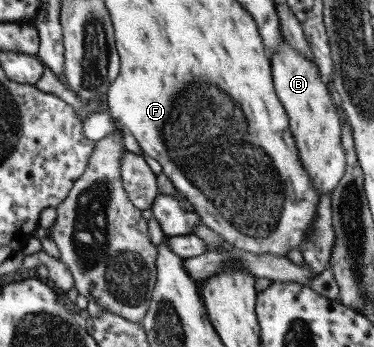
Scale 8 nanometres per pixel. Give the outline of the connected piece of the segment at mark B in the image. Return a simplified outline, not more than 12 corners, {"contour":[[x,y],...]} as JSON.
{"contour":[[286,39],[270,56],[301,159],[322,197],[344,174],[319,66]]}

